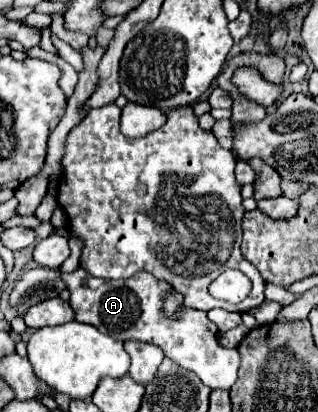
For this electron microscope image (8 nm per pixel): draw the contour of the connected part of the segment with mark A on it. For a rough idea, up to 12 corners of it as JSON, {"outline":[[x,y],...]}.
{"outline":[[148,271],[62,275],[76,321],[118,341],[154,341],[210,389],[230,389],[237,347],[204,311],[166,317],[174,289]]}

